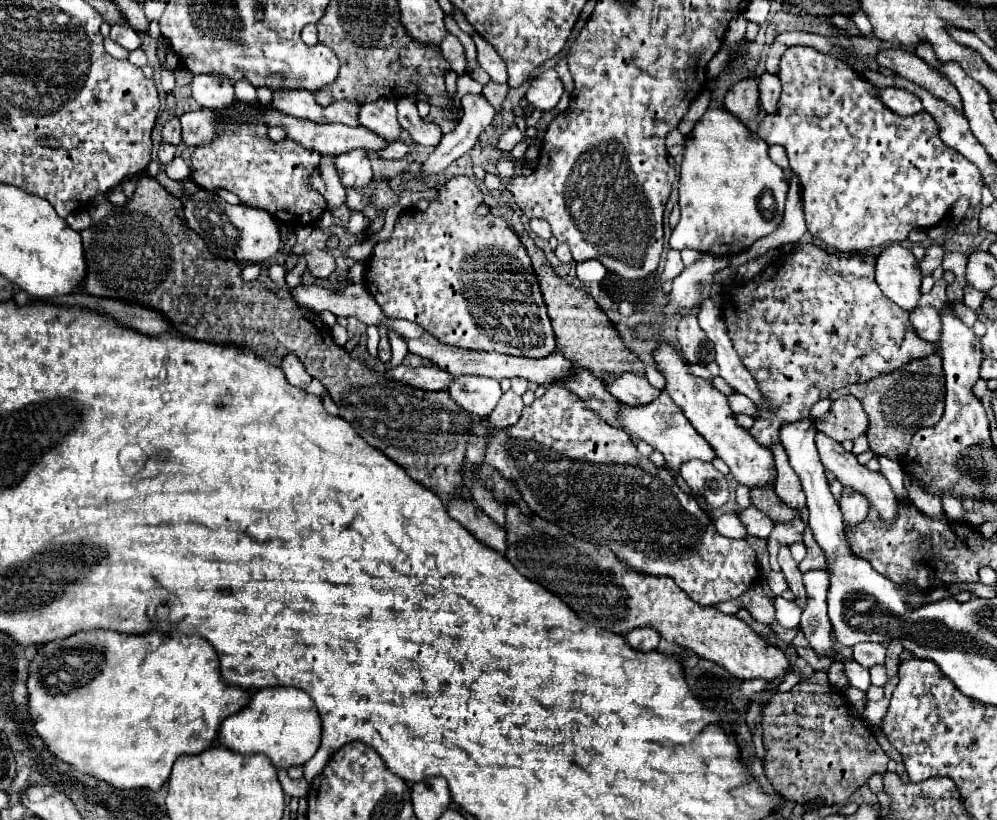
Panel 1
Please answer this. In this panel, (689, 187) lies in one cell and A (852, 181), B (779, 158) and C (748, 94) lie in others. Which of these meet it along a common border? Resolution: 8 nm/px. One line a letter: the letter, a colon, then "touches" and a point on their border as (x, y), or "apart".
A: touches (763, 139)
B: touches (774, 162)
C: touches (733, 115)

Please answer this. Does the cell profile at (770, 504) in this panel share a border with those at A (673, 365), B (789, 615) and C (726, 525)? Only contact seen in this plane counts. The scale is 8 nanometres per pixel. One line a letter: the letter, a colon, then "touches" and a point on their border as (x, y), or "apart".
A: touches (762, 485)
B: apart
C: apart

